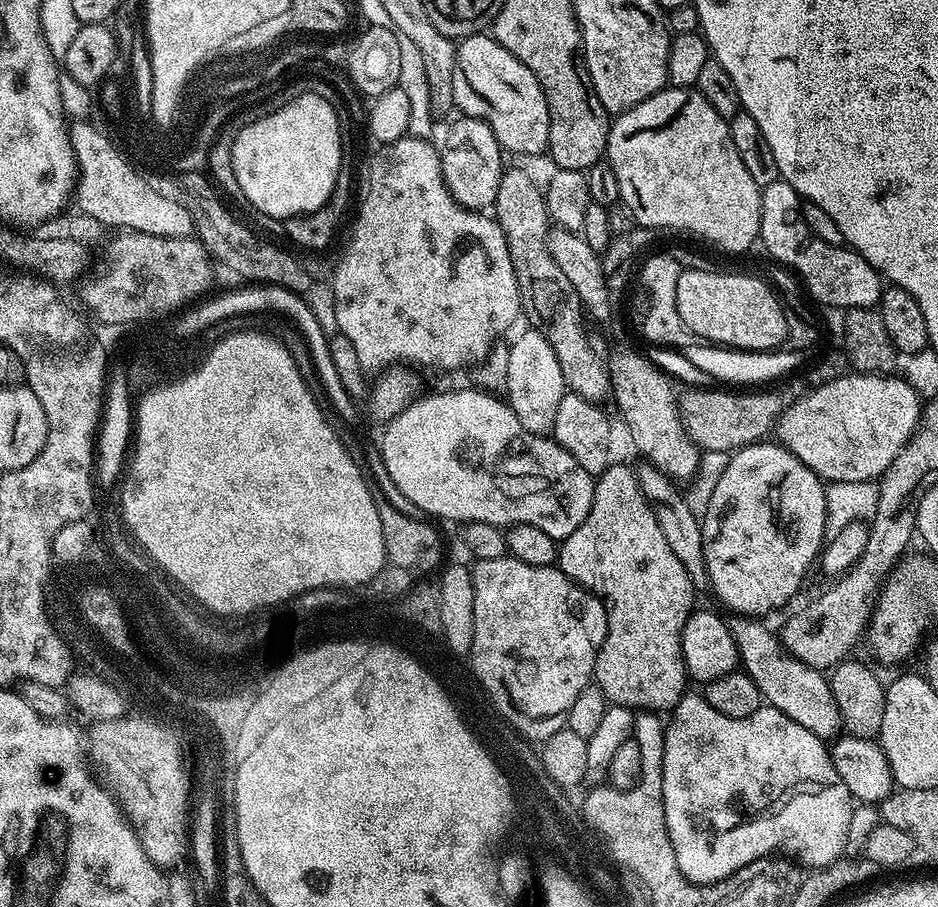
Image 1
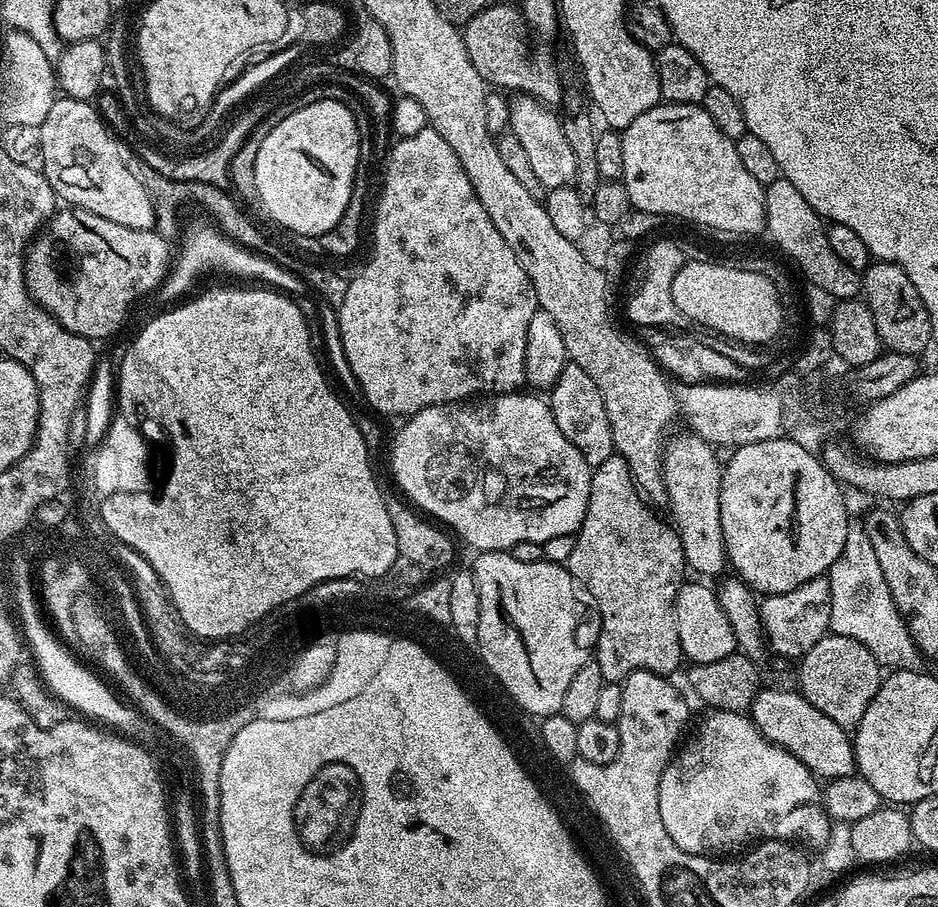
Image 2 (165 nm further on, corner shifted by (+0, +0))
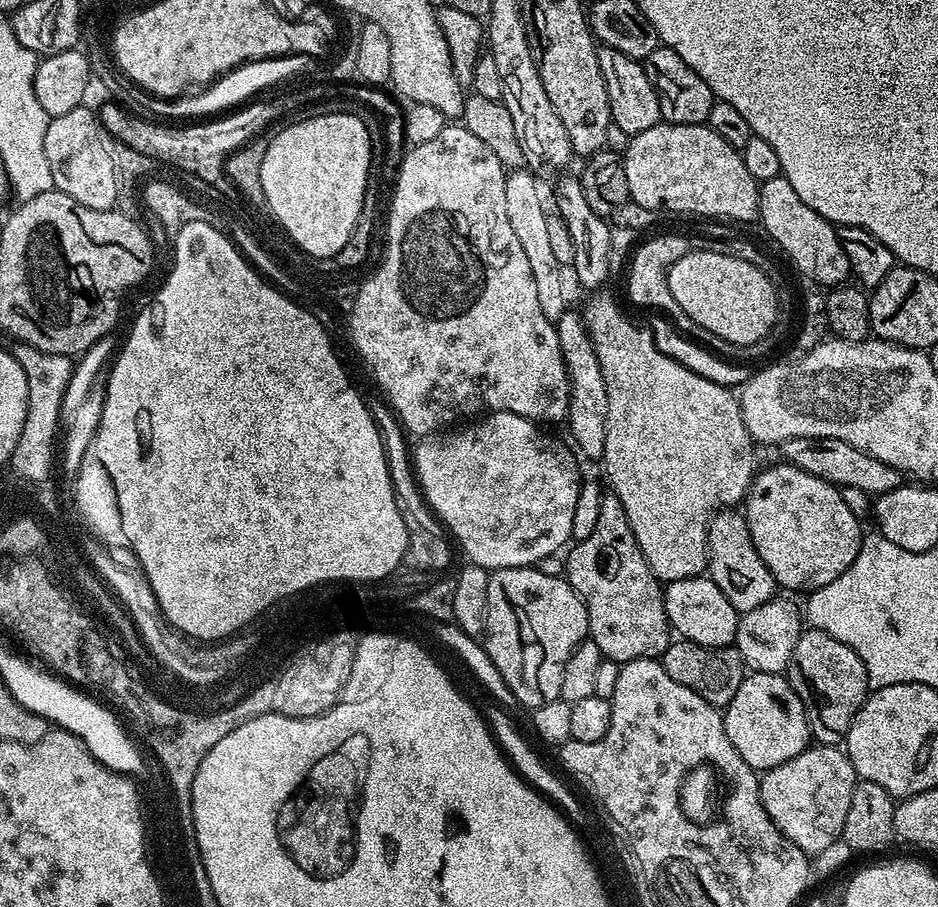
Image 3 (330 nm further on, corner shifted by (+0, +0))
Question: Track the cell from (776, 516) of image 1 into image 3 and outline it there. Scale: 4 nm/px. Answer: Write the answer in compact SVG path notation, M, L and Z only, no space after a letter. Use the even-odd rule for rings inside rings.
M790 463L761 467L742 501L750 538L777 585L815 590L837 580L858 558L861 521L842 500L837 485L806 474Z

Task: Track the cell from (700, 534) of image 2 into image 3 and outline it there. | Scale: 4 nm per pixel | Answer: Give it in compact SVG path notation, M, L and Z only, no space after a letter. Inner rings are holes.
M721 510L708 523L708 566L707 575L730 598L737 613L743 614L762 606L773 598L778 585L770 574L766 562L758 554L750 538L748 524L736 510Z

